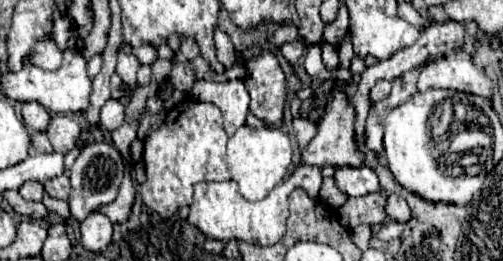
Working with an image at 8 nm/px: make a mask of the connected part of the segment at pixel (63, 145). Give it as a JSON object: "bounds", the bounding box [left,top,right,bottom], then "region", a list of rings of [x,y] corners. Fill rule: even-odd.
{"bounds":[46,116,80,154],"region":[[[54,116],[46,134],[54,146],[54,152],[66,154],[76,148],[76,142],[80,136],[80,126],[76,120],[72,120],[68,116]]]}

